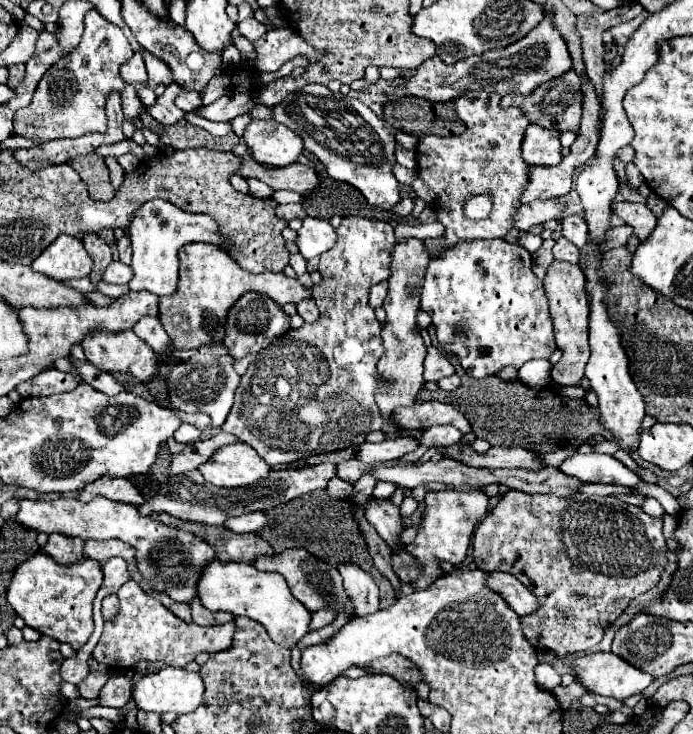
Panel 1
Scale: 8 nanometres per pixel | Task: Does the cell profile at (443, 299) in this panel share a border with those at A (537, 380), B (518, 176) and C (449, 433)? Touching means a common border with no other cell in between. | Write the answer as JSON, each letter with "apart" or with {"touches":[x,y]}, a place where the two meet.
{"A":{"touches":[535,359]},"B":{"touches":[471,240]},"C":"apart"}

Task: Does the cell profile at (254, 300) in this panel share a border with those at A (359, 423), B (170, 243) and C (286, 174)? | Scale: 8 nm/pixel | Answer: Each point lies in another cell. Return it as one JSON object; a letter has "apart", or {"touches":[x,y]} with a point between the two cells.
{"A":{"touches":[273,342]},"B":"apart","C":"apart"}

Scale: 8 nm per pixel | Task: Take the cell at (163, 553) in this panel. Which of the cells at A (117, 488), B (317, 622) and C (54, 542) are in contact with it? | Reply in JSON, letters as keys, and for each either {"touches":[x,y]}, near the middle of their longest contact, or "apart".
{"A":{"touches":[106,498]},"B":"apart","C":{"touches":[67,536]}}

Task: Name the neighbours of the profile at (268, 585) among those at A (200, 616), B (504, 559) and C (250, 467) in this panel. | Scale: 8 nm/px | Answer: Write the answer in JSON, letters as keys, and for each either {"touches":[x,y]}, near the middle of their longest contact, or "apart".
{"A":{"touches":[213,610]},"B":"apart","C":"apart"}

